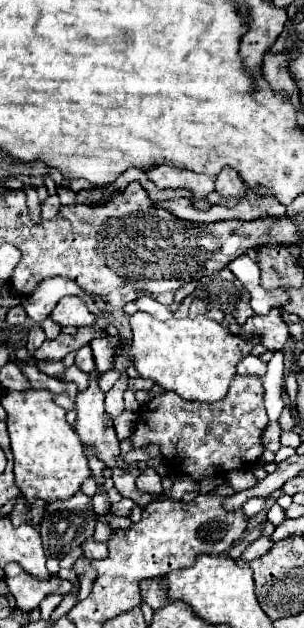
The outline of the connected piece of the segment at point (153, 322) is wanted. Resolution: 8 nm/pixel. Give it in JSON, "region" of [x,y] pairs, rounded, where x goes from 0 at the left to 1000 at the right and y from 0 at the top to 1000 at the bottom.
{"region":[[[490,498],[424,502],[438,543],[424,572],[470,604],[497,604],[549,623],[582,623],[602,635],[707,642],[740,632],[780,578],[826,562],[839,540],[760,533],[753,524],[674,502],[523,511]]]}

